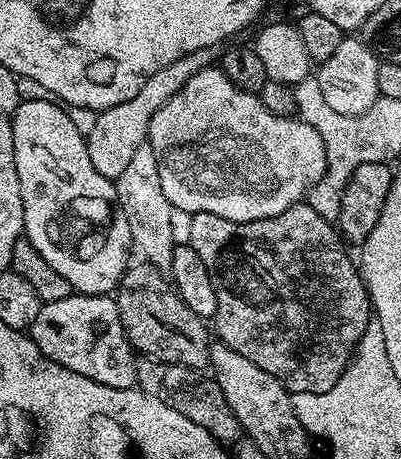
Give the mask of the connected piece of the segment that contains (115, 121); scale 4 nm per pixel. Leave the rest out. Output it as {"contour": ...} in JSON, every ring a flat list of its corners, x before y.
{"contour":[[205,47,194,53,188,53,180,57,180,61,172,61,160,73,152,73,148,81,144,81,142,88,133,95,128,97,128,101,120,101,120,105,112,105,108,109,97,112,96,125,92,125,92,133,84,136,86,141,86,152,92,160,92,167,100,177,108,177,112,180,118,180,120,173,124,173,124,168,132,162,132,156,136,149,140,149,142,143,147,142,150,133,150,122,152,117,156,117,156,109,168,101,183,87,200,69,211,66,215,62,216,55,211,48]]}

